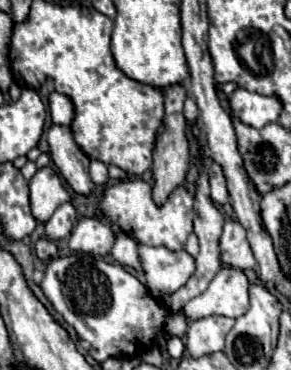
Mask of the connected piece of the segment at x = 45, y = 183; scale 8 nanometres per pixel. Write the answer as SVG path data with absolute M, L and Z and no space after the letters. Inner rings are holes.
M49 166L39 168L29 180L31 188L31 212L39 222L47 222L51 214L63 204L69 202L71 195L61 186L57 172Z

